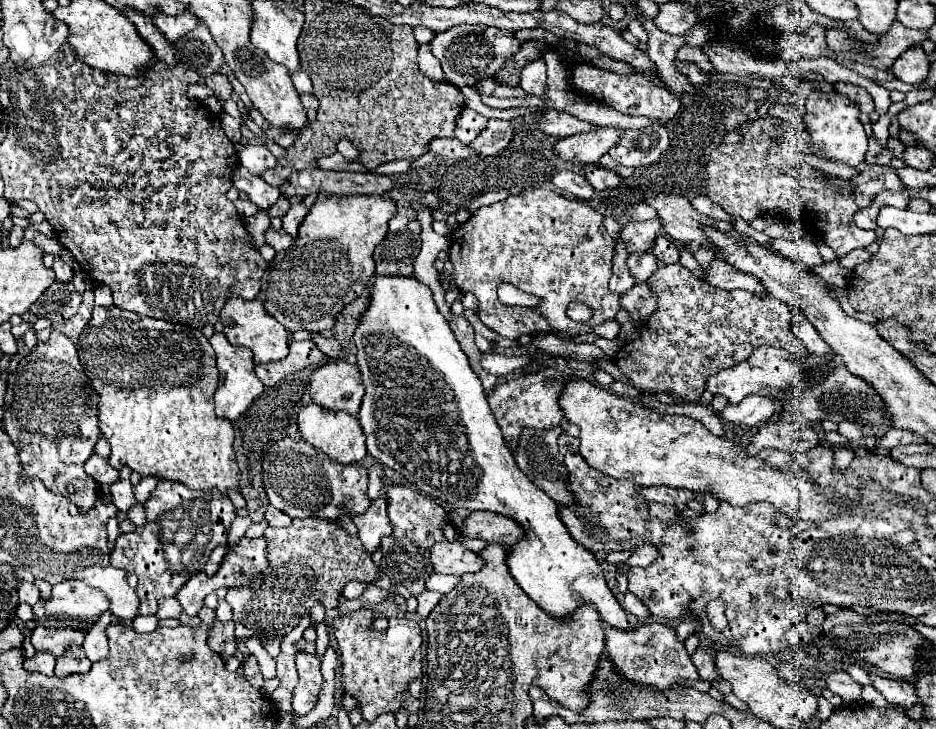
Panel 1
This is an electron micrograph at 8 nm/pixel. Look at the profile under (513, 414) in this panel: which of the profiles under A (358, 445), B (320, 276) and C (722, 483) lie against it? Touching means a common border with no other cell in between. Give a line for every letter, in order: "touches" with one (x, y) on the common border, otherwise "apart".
A: apart
B: apart
C: touches (558, 398)

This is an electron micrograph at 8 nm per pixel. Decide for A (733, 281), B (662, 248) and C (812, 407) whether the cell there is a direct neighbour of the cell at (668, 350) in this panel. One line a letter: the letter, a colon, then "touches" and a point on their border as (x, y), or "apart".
A: touches (731, 289)
B: touches (668, 264)
C: touches (743, 360)

